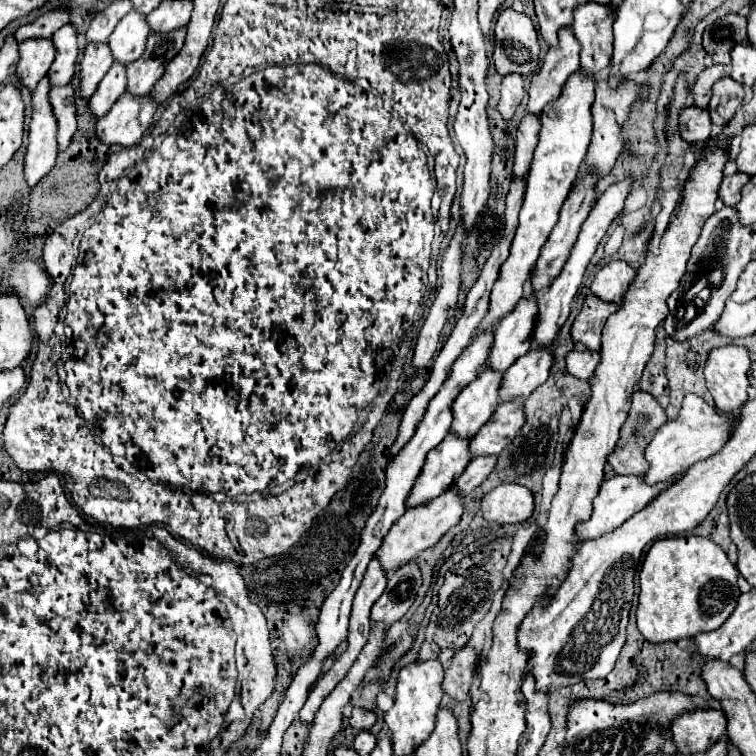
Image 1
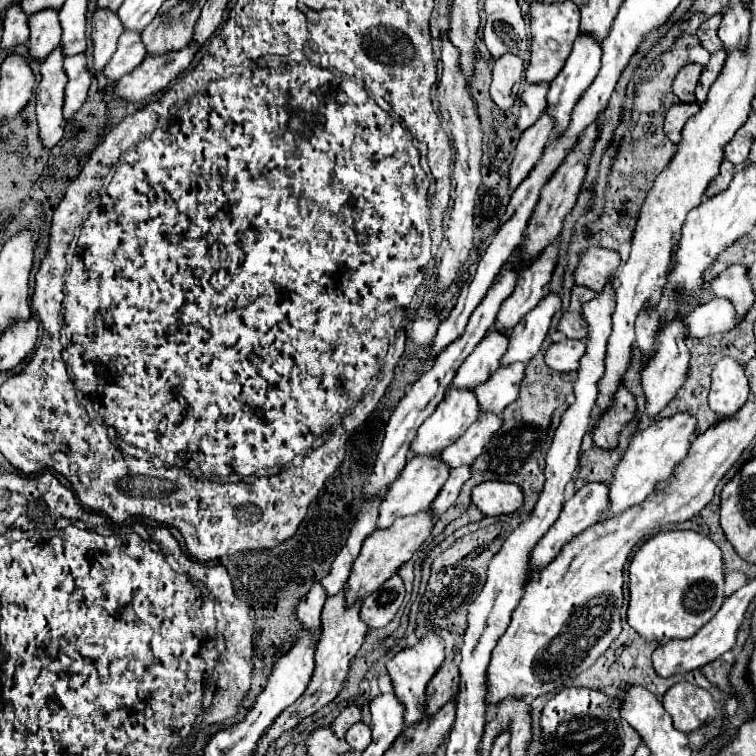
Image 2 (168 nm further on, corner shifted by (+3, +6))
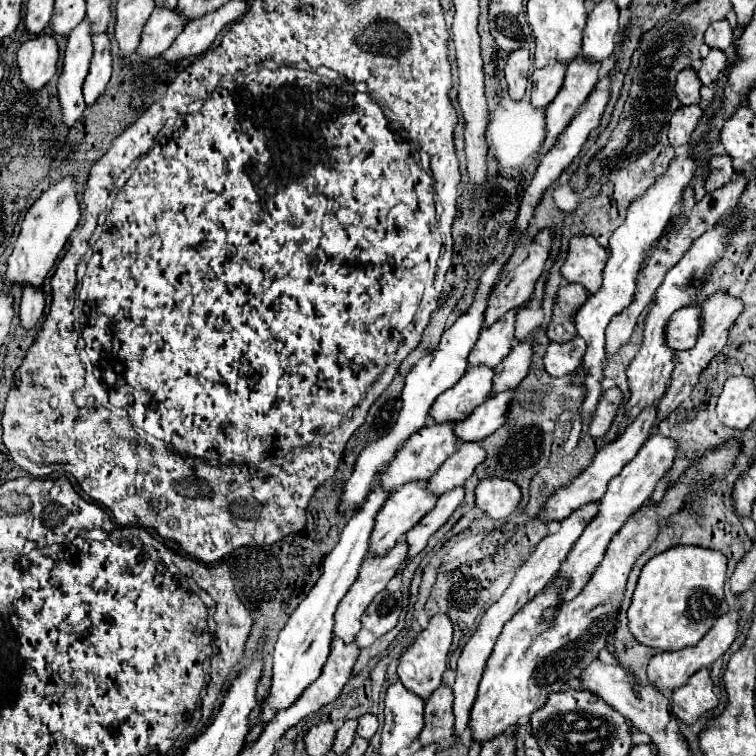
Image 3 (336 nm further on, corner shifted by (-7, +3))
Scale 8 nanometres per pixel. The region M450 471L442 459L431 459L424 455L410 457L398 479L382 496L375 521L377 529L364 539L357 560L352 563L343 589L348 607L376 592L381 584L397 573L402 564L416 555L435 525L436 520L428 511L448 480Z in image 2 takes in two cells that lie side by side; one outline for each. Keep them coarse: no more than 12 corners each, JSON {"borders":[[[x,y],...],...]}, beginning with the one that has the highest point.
{"borders":[[[410,457],[382,496],[375,527],[428,512],[450,471]],[[397,518],[364,539],[343,589],[363,601],[415,556],[435,521]]]}

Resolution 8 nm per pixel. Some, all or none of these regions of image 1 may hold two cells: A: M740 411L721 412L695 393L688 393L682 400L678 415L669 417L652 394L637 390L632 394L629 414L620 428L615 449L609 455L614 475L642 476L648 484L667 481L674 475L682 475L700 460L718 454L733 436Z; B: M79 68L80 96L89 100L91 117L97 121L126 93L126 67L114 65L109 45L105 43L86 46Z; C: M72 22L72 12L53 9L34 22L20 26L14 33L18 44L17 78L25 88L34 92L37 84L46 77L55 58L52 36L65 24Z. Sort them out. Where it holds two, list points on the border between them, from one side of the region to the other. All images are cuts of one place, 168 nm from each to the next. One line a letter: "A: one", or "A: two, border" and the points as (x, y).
A: two, border (669, 417), (655, 432), (644, 450), (644, 458), (649, 467), (641, 475)
B: two, border (113, 65), (98, 82), (89, 99)
C: two, border (51, 39), (29, 38), (18, 45)

